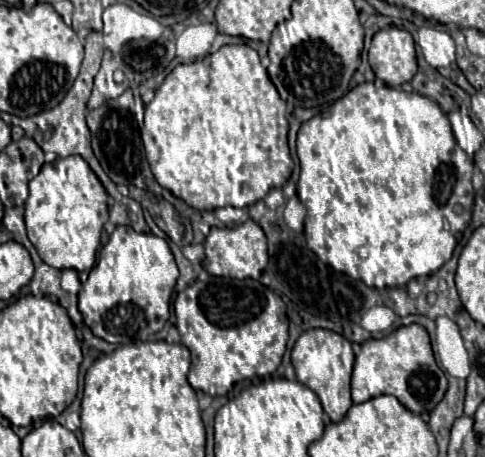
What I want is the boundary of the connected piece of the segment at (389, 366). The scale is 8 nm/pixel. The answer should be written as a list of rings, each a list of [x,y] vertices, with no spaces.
[[[420,324],[400,326],[384,338],[370,338],[362,344],[352,372],[352,400],[356,404],[370,398],[392,394],[410,412],[430,412],[446,394],[446,374],[438,368],[428,332]]]

